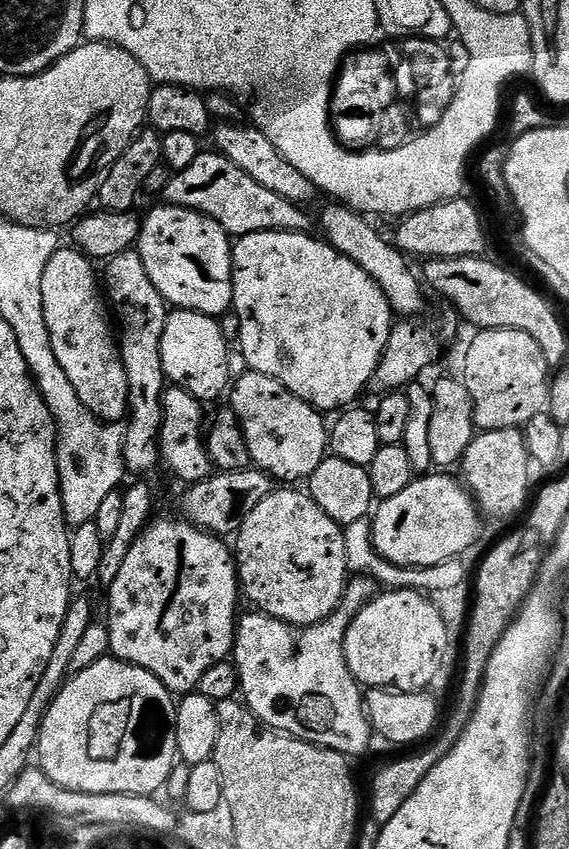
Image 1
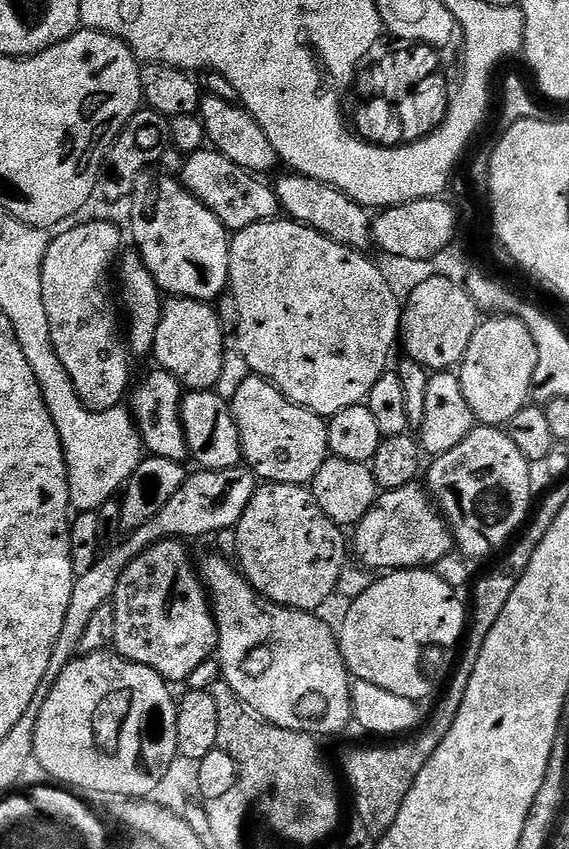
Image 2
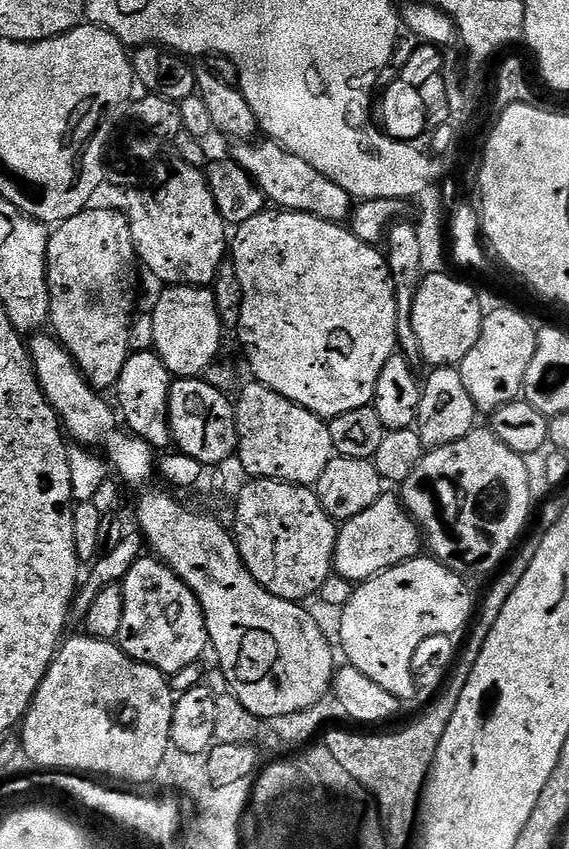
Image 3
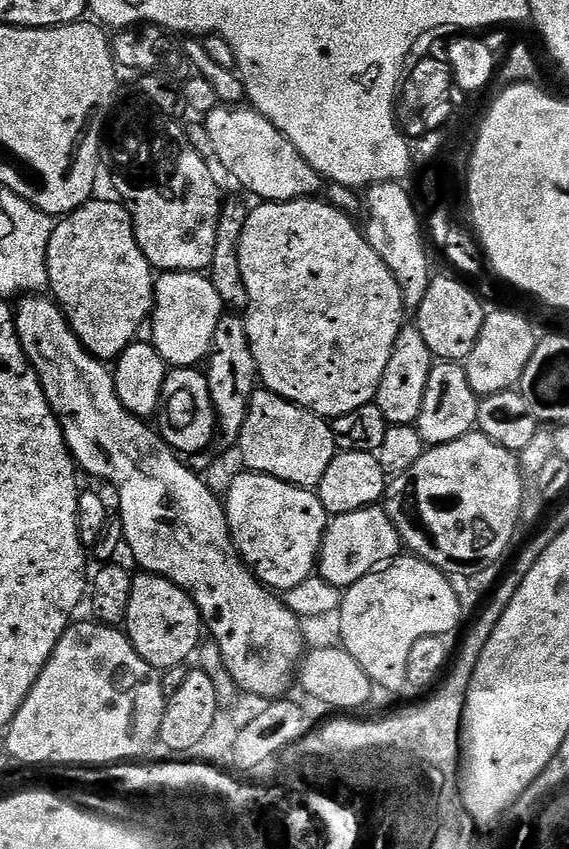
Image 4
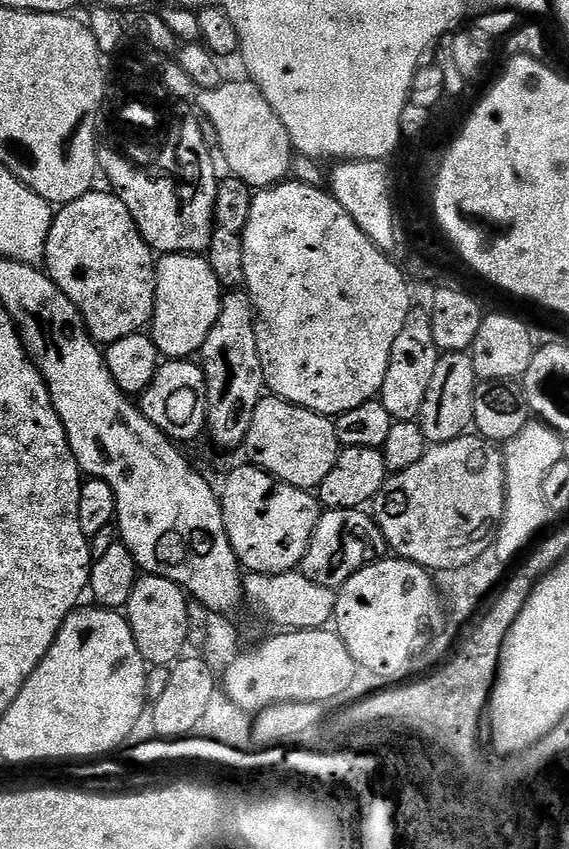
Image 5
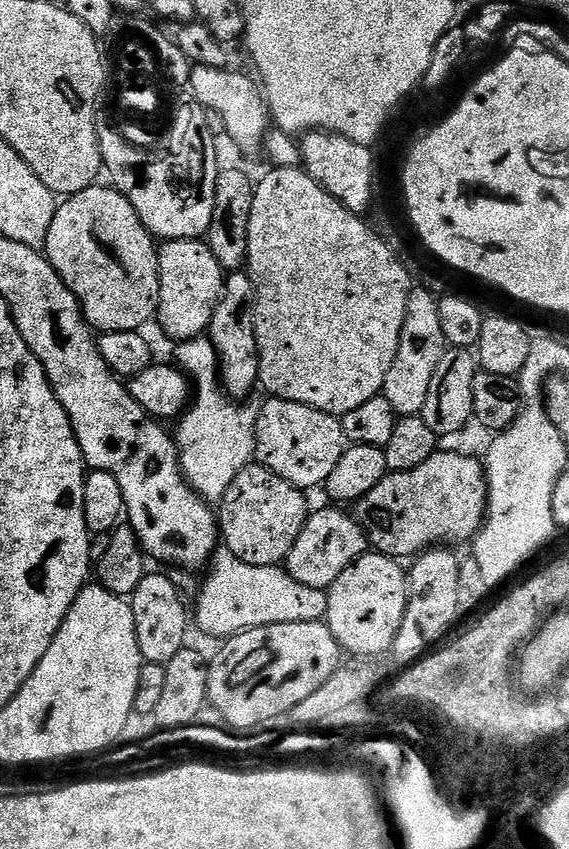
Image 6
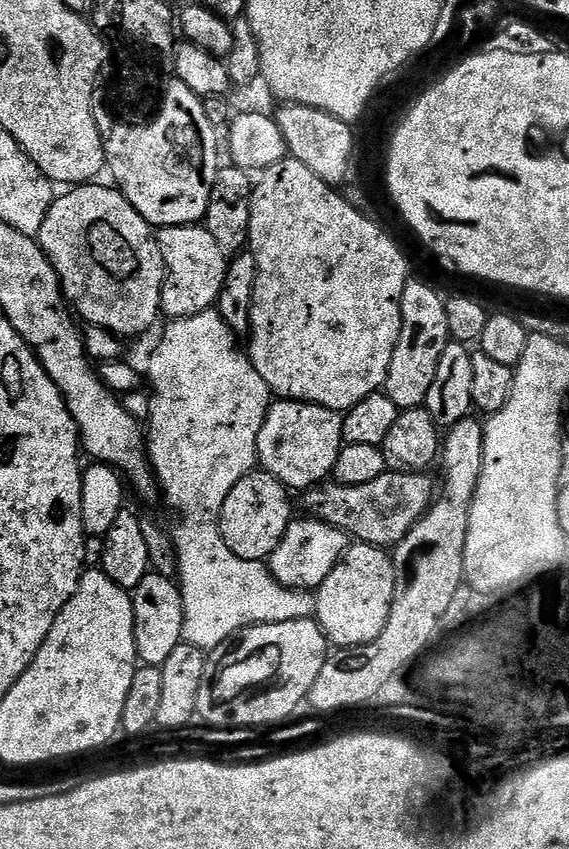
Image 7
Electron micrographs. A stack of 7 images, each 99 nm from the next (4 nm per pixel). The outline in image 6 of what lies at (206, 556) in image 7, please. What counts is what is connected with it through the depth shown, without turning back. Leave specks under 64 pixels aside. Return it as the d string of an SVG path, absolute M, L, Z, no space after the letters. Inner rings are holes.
M207 335L195 336L193 340L181 340L175 345L178 368L187 376L194 391L191 393L190 403L182 415L175 421L174 431L175 454L180 463L180 473L188 481L189 486L198 493L203 500L218 502L230 490L230 482L238 478L243 468L253 463L256 454L256 414L257 409L251 408L250 403L237 402L231 399L221 387L217 373L215 346L211 344ZM217 547L207 569L208 577L203 577L200 593L194 609L194 624L201 628L208 636L220 636L227 638L235 636L238 632L245 632L251 628L262 626L274 626L275 624L289 624L290 622L314 622L323 621L328 614L328 594L323 588L314 586L302 586L288 572L287 567L277 566L250 566L238 559L232 551L226 547Z

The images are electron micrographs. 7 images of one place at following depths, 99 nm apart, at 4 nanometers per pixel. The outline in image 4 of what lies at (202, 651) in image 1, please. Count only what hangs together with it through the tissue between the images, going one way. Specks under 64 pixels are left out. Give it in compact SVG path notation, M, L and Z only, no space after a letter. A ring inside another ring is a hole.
M141 571L133 575L130 610L126 610L124 624L134 650L138 650L141 658L157 670L187 665L187 660L193 659L202 643L202 621L196 604L181 588L174 586L174 582L155 576L153 572Z

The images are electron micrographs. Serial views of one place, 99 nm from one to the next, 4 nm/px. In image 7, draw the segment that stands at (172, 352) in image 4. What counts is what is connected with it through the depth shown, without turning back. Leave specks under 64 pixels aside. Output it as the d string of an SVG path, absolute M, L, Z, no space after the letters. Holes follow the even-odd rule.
M200 224L161 228L158 237L164 259L161 313L177 320L209 311L217 303L223 283L226 282L229 257L222 254L221 247L214 242L213 235Z

